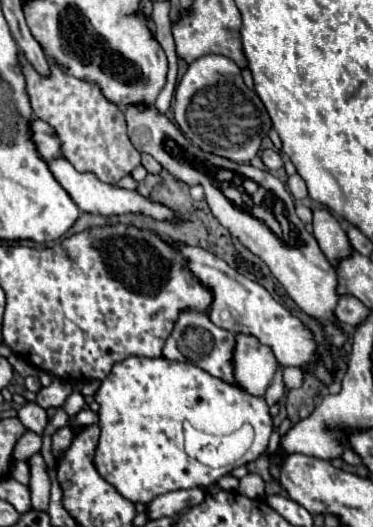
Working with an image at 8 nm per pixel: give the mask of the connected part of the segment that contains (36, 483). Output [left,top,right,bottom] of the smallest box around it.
[30,453,50,509]

